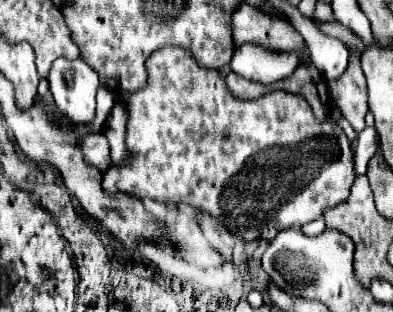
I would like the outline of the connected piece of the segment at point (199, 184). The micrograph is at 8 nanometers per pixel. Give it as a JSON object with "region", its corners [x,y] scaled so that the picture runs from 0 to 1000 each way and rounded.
{"region":[[[412,154],[382,173],[377,199],[372,199],[372,231],[377,231],[377,256],[372,256],[372,282],[336,295],[321,314],[321,474],[326,474],[326,506],[305,526],[285,526],[275,545],[260,551],[260,603],[275,622],[295,622],[295,615],[316,615],[331,628],[346,628],[356,641],[382,635],[392,647],[407,654],[473,654],[483,660],[499,686],[504,679],[529,679],[534,692],[555,699],[555,712],[580,731],[585,744],[606,750],[606,763],[616,769],[692,769],[712,737],[728,731],[763,731],[779,712],[794,712],[804,699],[814,699],[824,686],[830,667],[845,667],[865,647],[875,647],[891,622],[891,596],[901,583],[901,526],[896,526],[896,468],[880,449],[880,436],[865,423],[870,410],[830,378],[830,385],[804,385],[794,365],[794,346],[784,340],[784,327],[774,327],[774,314],[738,301],[738,295],[687,295],[672,301],[651,321],[611,321],[601,308],[590,308],[590,295],[580,288],[570,244],[555,237],[555,224],[539,218],[519,218],[509,212],[489,179],[468,186],[468,179],[443,179],[448,154]]]}

